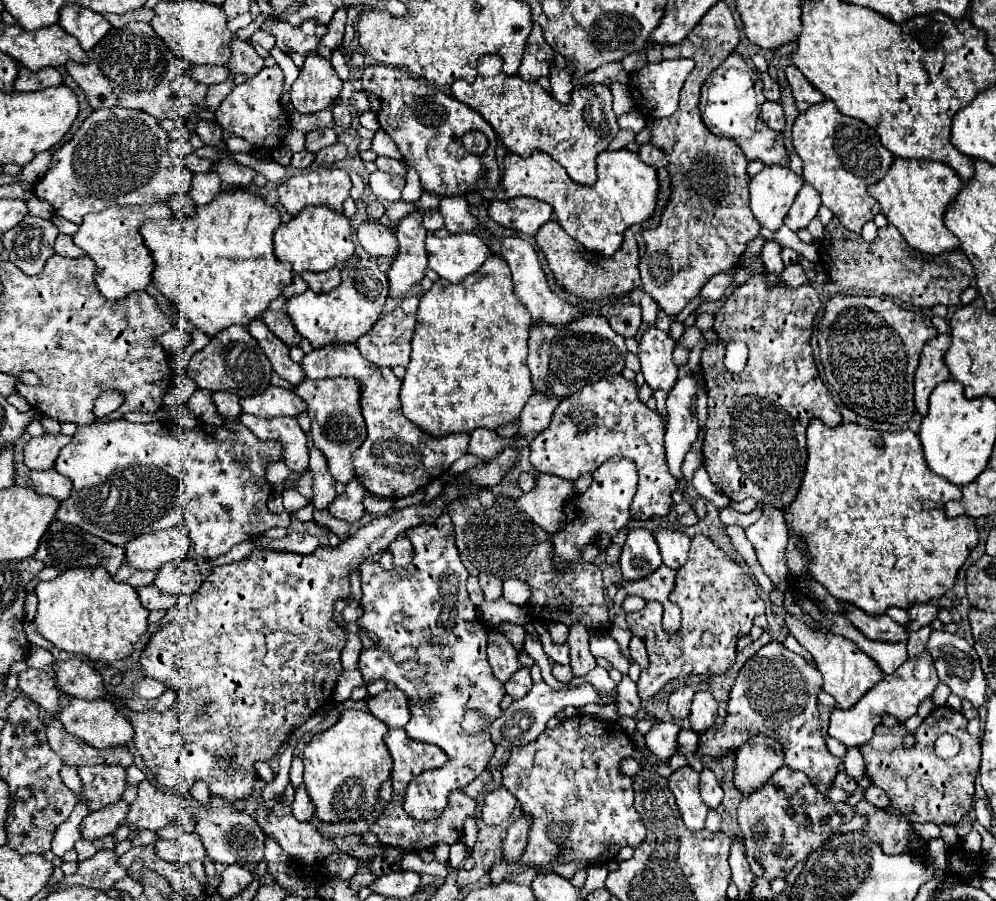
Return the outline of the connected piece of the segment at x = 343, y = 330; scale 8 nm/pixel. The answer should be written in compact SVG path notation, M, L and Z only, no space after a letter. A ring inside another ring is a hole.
M350 260L342 268L342 284L326 294L316 294L306 290L304 294L292 296L286 300L286 314L290 316L296 330L300 330L302 338L306 338L314 348L324 348L326 344L346 344L356 342L362 334L366 334L384 308L388 296L388 278L380 272L376 260Z

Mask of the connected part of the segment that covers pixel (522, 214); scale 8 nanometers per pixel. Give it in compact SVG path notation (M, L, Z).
M520 196L512 200L494 200L488 208L488 214L504 228L534 236L538 228L552 218L552 208L542 200Z

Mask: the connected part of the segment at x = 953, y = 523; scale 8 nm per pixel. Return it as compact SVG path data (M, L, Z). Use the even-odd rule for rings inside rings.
M814 418L808 424L808 440L806 440L806 450L808 450L808 462L806 462L806 472L804 472L804 480L800 484L798 496L796 500L784 508L786 514L786 524L790 528L790 532L794 532L798 536L798 540L802 540L806 544L804 556L808 562L808 572L810 576L820 582L836 600L844 600L850 602L854 606L858 606L860 610L864 610L866 614L884 614L888 606L898 606L898 608L908 608L912 604L920 604L920 602L930 602L934 598L940 598L946 590L950 590L954 586L956 580L956 572L958 568L964 564L964 560L968 558L970 550L978 544L978 532L974 526L974 520L968 516L956 516L956 518L946 518L944 514L944 504L948 500L960 498L960 488L950 484L948 480L942 480L940 476L934 476L926 462L924 462L924 454L922 454L922 444L920 438L912 432L912 430L900 430L900 432L878 432L872 428L866 428L862 424L856 422L840 422L836 428L830 428L826 424L822 424L822 420Z

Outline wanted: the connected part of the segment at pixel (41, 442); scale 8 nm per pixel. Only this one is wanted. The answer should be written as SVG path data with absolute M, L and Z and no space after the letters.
M44 434L26 442L24 446L24 464L30 470L48 470L54 466L58 452L70 442L70 436L64 434Z

